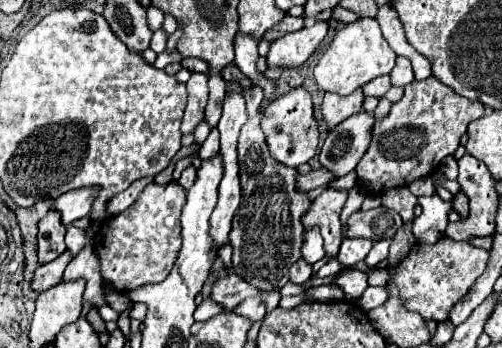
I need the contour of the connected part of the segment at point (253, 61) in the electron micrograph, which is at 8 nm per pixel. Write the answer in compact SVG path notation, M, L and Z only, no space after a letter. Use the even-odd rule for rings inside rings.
M241 31L235 37L235 65L241 69L245 77L253 81L253 85L259 85L263 89L263 105L267 105L277 89L277 81L267 79L259 69L257 69L257 39L251 39L243 35Z

